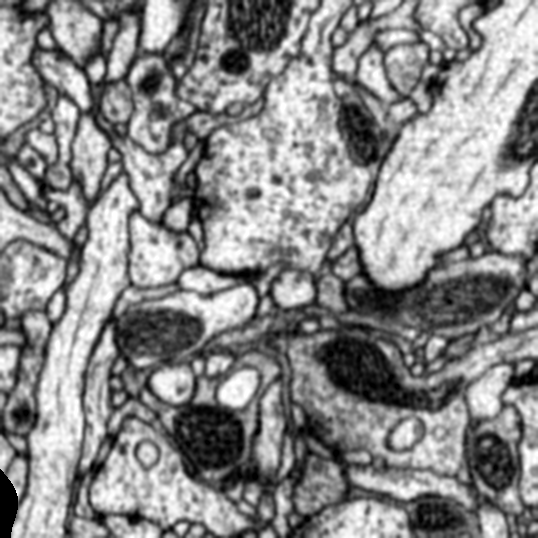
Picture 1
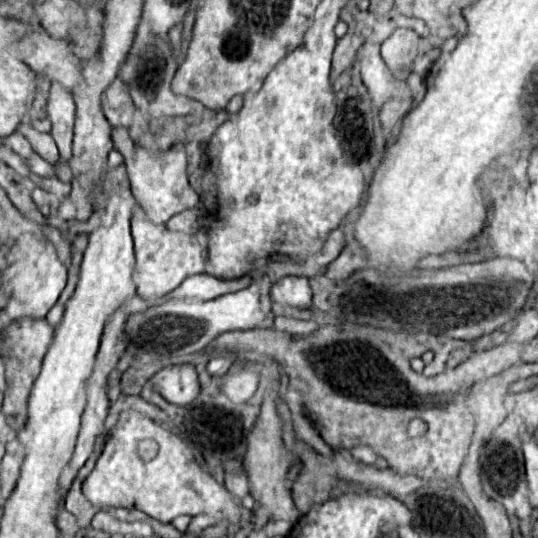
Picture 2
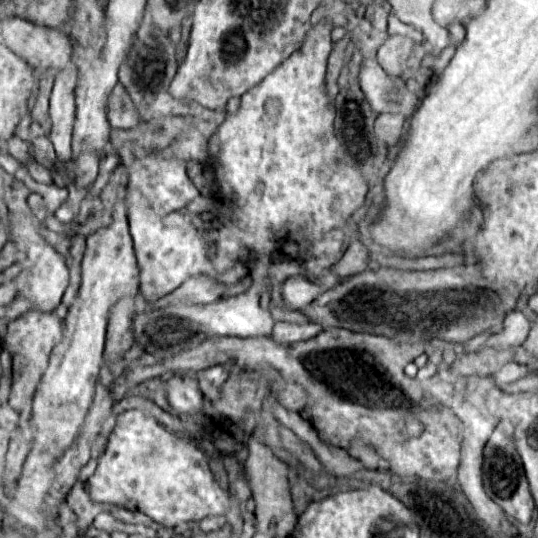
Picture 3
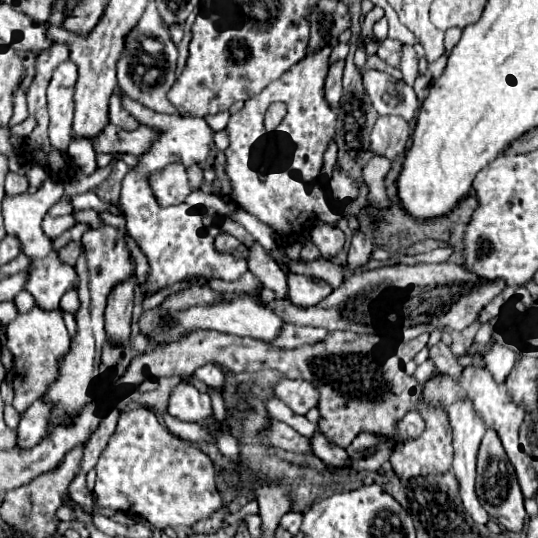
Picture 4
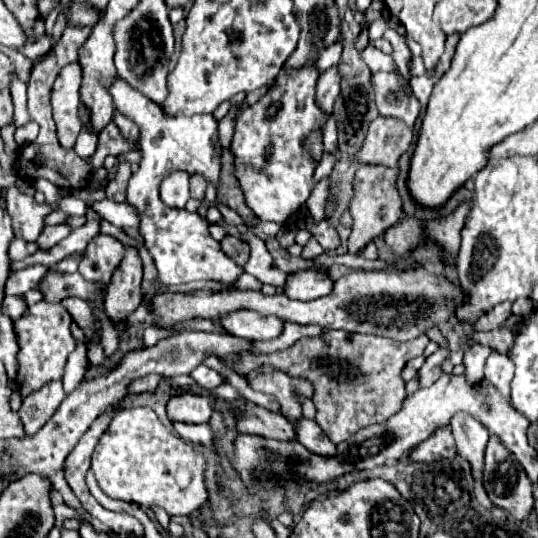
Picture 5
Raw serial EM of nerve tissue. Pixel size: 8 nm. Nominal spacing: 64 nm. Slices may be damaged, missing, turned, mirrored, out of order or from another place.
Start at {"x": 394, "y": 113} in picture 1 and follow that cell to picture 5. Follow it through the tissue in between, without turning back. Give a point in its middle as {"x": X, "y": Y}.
{"x": 388, "y": 138}

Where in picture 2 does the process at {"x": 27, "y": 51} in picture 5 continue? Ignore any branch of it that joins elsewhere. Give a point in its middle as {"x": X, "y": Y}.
{"x": 93, "y": 141}

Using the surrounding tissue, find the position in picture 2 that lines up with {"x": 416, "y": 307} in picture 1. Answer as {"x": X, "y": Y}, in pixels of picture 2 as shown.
{"x": 422, "y": 310}

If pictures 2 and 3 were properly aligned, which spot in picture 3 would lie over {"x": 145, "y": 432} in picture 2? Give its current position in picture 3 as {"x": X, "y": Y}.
{"x": 149, "y": 434}

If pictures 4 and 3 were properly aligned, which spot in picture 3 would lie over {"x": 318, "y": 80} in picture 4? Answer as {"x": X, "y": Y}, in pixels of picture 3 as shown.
{"x": 315, "y": 75}

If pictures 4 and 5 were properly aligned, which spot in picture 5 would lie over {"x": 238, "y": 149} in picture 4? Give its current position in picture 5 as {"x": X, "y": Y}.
{"x": 237, "y": 147}

